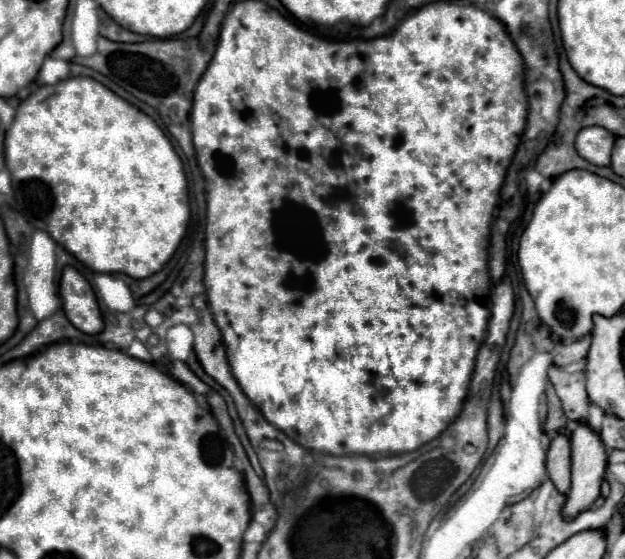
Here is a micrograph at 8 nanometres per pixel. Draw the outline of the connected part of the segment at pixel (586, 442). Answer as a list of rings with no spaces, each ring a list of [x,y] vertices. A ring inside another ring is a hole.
[[[578,424],[578,428],[572,432],[570,442],[572,442],[572,484],[570,484],[566,502],[562,506],[564,520],[574,520],[580,512],[592,508],[594,500],[600,496],[600,484],[602,484],[604,470],[606,470],[604,444],[600,436],[588,424]]]

